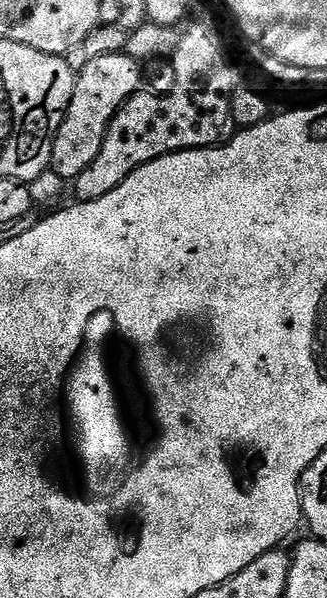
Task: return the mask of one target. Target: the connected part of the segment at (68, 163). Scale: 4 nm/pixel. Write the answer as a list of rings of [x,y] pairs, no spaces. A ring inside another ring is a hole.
[[[111,53],[103,57],[89,59],[87,65],[77,75],[77,84],[71,93],[71,101],[65,110],[63,121],[53,138],[53,148],[49,165],[52,171],[59,175],[64,181],[72,181],[99,157],[99,149],[103,149],[103,137],[107,137],[107,129],[115,117],[115,113],[133,95],[138,94],[143,87],[143,67],[138,60],[133,59],[124,53]]]

